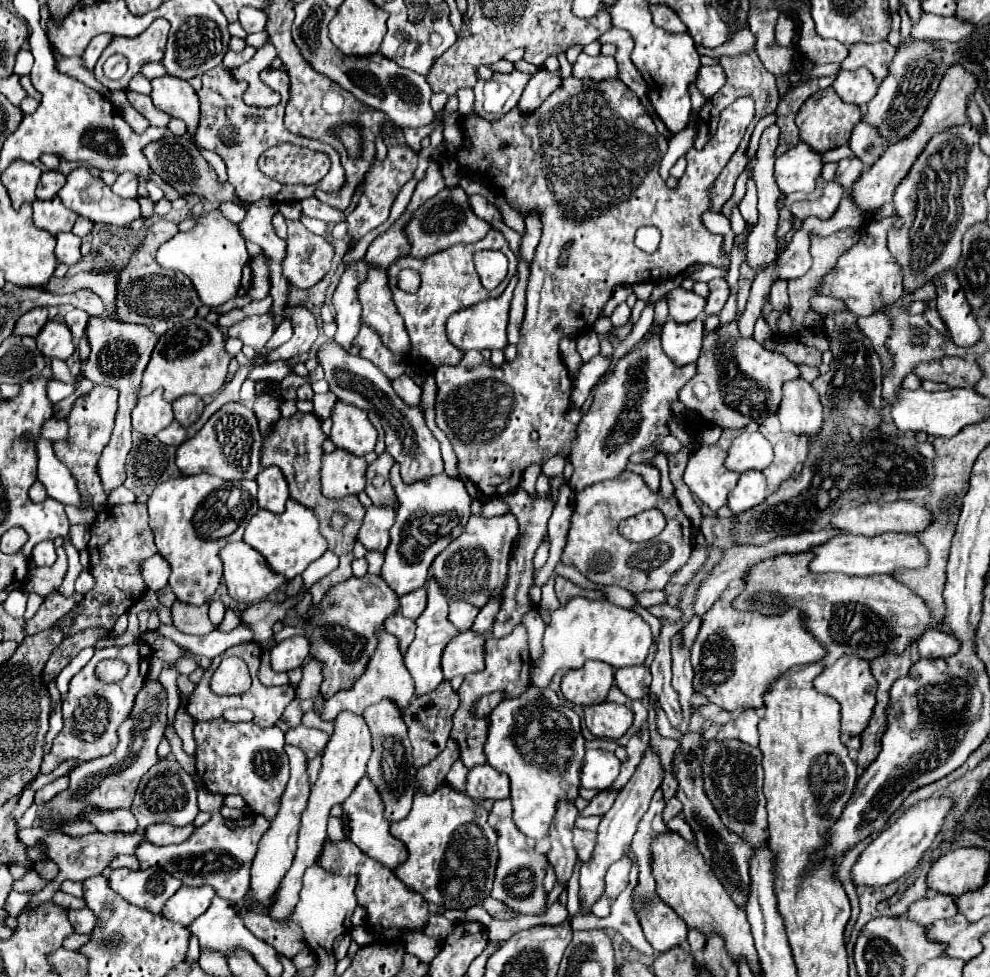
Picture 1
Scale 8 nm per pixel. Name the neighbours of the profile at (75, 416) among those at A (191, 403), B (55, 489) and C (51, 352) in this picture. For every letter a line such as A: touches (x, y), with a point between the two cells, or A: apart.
A: apart
B: touches (70, 472)
C: apart

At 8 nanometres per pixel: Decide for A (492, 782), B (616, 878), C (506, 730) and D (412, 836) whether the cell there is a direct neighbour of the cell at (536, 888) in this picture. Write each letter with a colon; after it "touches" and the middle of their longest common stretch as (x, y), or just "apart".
A: touches (501, 798)
B: apart
C: touches (514, 821)
D: touches (496, 848)

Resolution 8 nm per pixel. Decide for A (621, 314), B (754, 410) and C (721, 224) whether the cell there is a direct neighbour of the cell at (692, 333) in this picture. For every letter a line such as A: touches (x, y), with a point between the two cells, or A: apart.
A: apart
B: touches (702, 348)
C: apart

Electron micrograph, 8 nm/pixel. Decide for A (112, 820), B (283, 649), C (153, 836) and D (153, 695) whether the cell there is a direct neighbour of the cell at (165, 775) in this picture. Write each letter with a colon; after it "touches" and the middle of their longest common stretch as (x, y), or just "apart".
A: touches (135, 818)
B: apart
C: touches (167, 823)
D: touches (139, 782)

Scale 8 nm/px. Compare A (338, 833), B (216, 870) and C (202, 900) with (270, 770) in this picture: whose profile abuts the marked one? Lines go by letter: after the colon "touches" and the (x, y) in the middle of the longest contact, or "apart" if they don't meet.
A: apart
B: touches (262, 816)
C: apart

